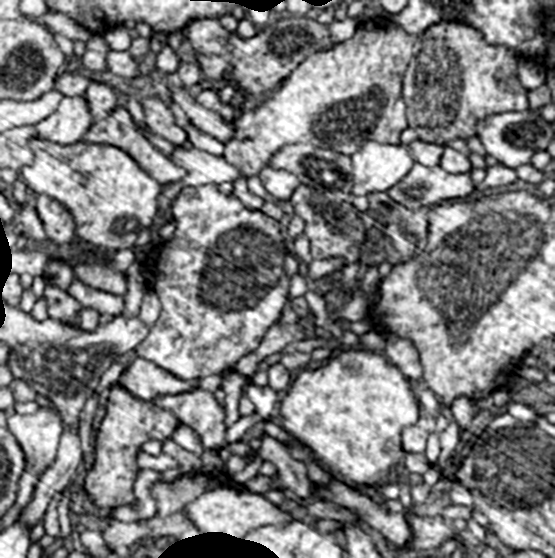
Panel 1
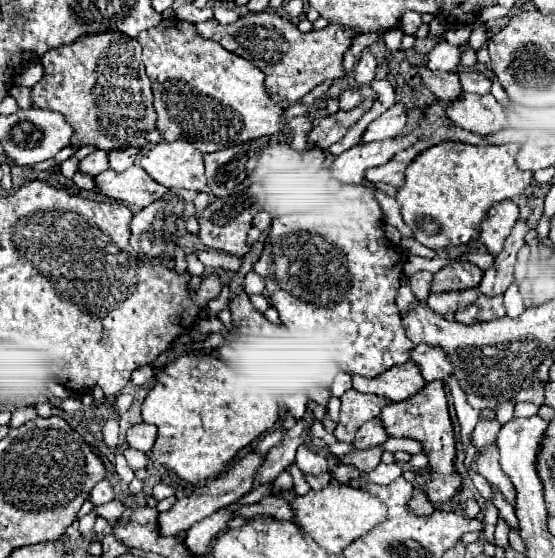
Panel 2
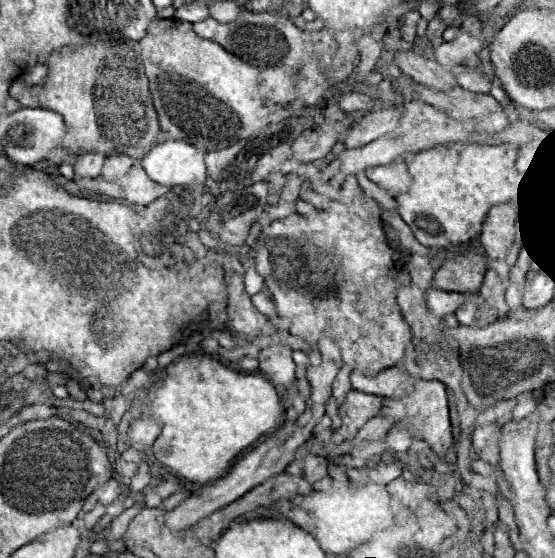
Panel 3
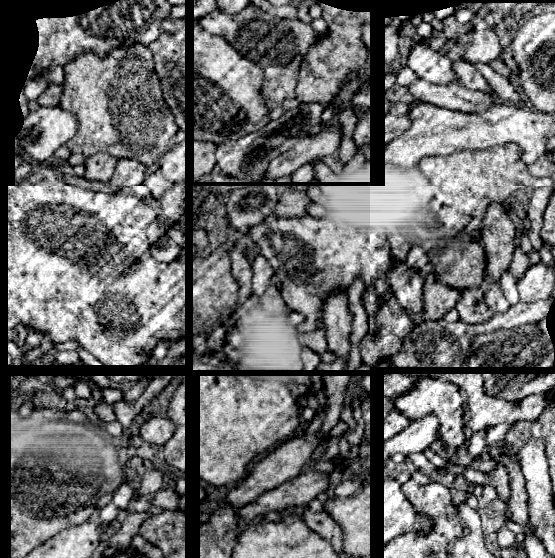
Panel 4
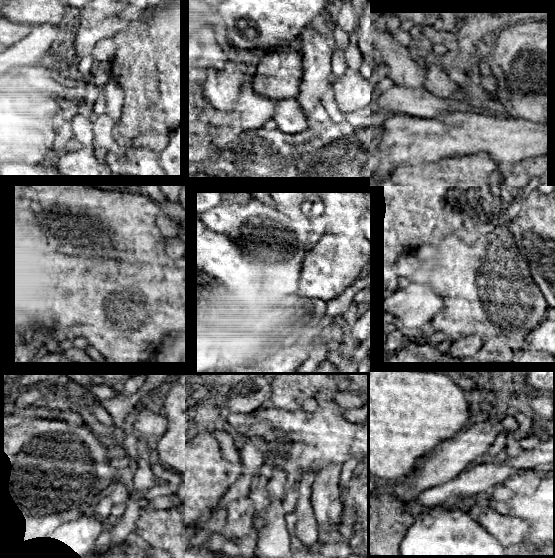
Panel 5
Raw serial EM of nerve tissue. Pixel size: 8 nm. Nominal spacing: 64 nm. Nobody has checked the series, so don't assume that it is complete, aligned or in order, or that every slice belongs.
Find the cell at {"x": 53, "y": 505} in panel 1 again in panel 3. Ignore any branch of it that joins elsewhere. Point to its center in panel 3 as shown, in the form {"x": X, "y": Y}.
{"x": 504, "y": 553}

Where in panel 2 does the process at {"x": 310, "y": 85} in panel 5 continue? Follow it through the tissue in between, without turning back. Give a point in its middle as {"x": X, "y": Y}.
{"x": 496, "y": 226}

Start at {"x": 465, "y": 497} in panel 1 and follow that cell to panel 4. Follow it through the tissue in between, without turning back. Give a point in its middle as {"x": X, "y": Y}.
{"x": 124, "y": 495}

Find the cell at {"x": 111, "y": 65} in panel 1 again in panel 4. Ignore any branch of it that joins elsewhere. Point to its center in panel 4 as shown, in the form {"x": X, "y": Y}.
{"x": 485, "y": 47}

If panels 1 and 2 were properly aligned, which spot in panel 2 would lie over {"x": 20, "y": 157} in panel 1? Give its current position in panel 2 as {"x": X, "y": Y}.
{"x": 534, "y": 157}

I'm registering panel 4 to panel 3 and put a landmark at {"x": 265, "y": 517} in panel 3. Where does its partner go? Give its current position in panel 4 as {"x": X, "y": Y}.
{"x": 280, "y": 520}

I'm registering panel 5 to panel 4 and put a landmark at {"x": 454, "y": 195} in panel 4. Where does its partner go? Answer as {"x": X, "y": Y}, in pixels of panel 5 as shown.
{"x": 272, "y": 5}

